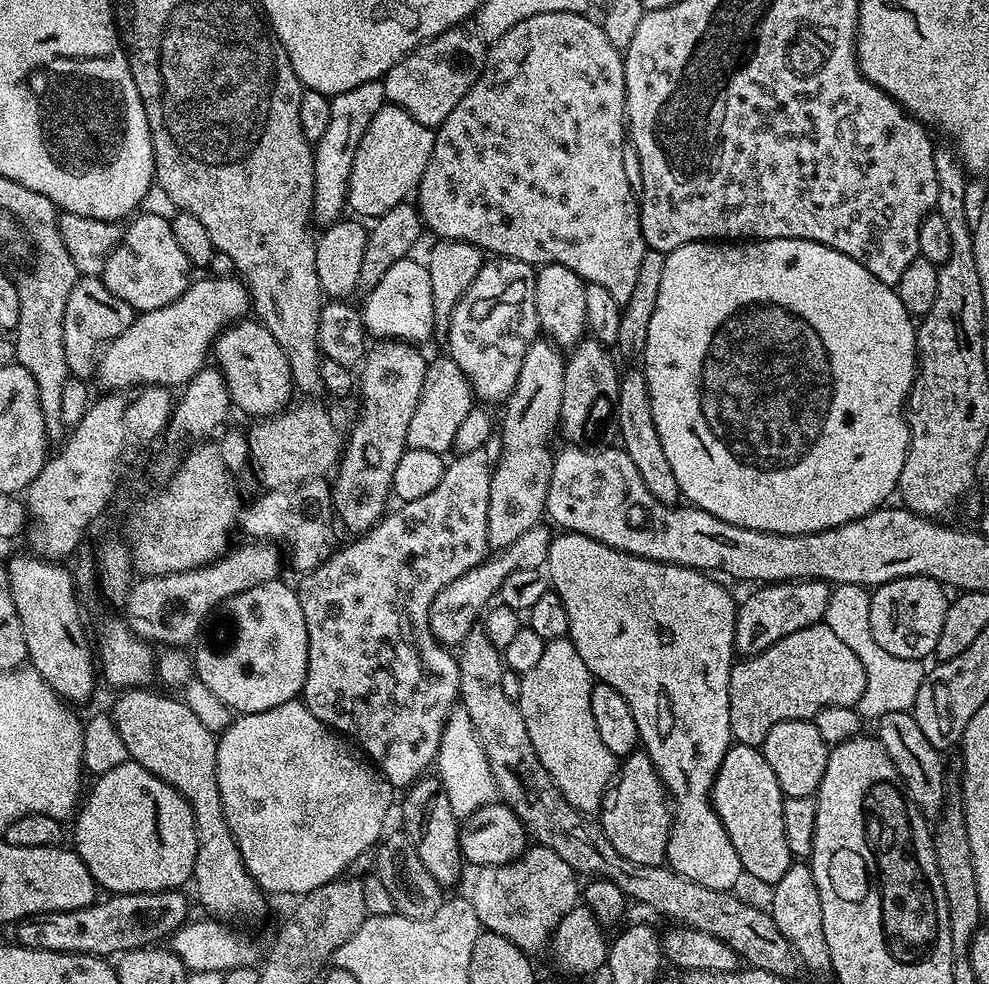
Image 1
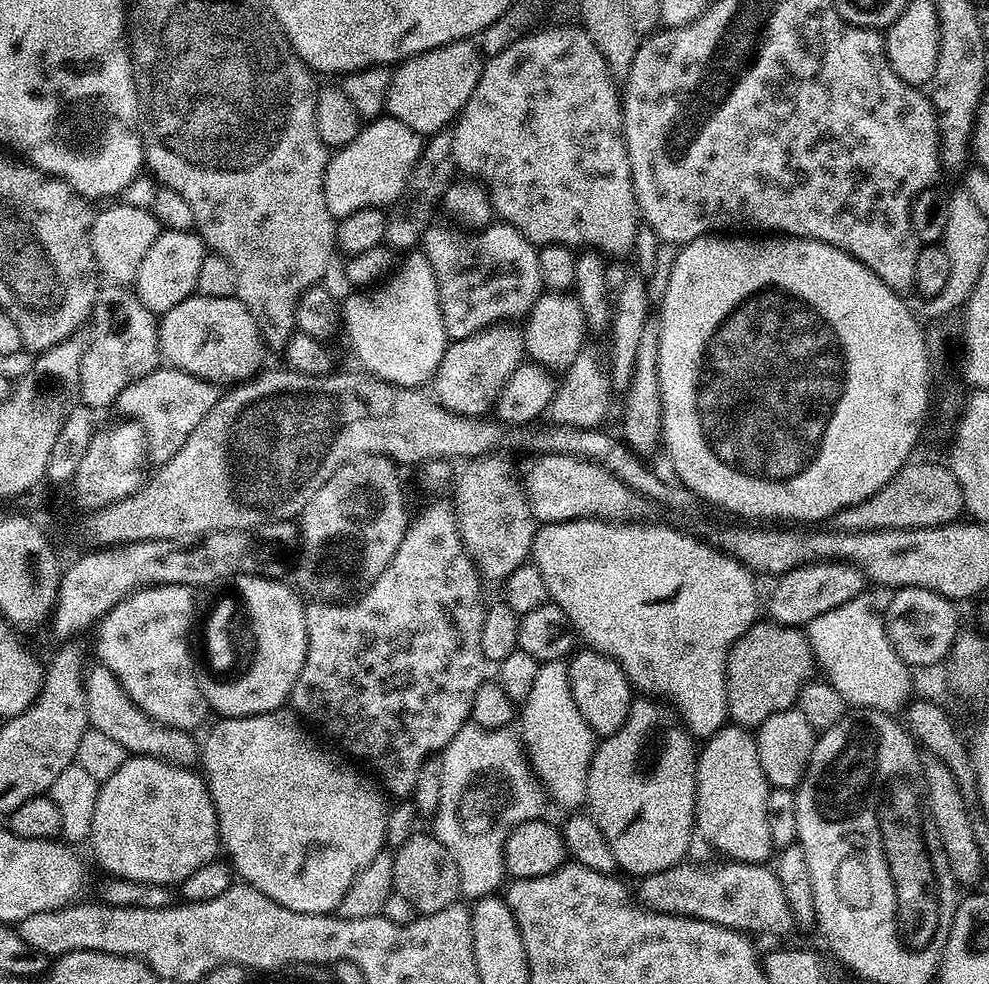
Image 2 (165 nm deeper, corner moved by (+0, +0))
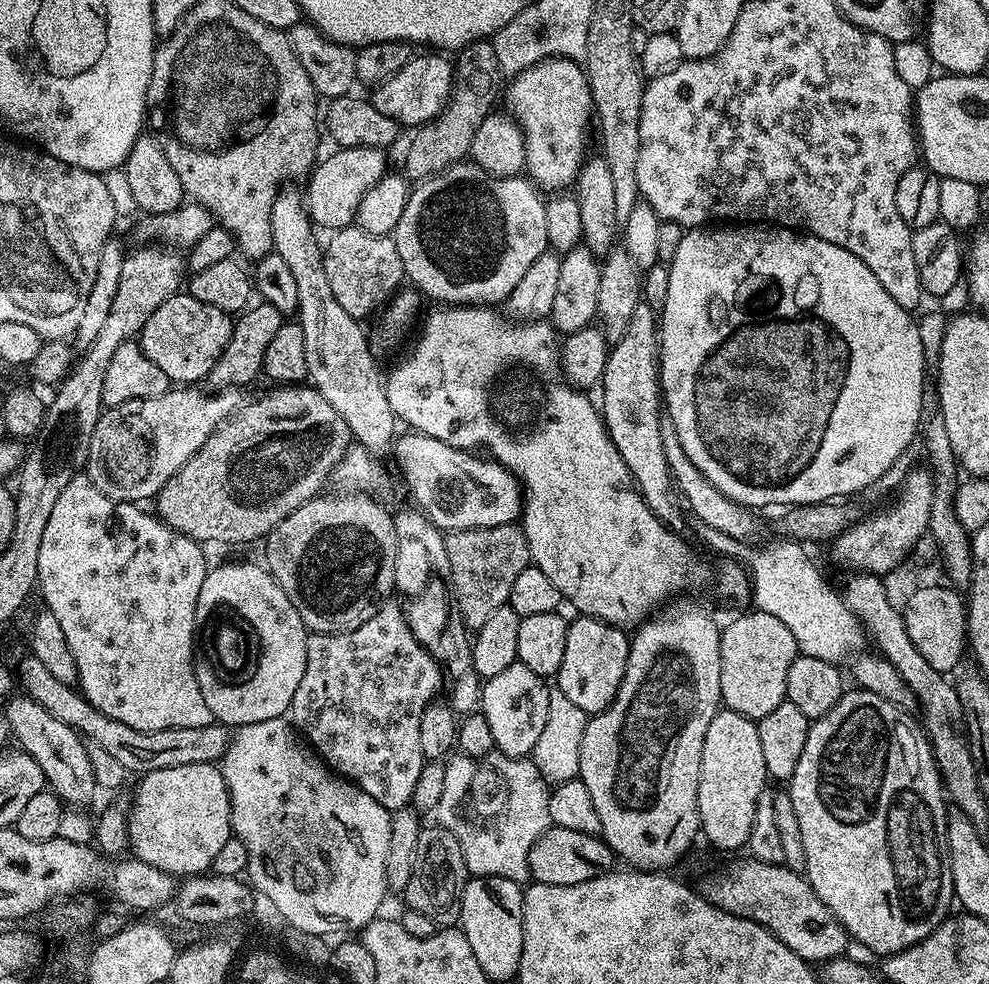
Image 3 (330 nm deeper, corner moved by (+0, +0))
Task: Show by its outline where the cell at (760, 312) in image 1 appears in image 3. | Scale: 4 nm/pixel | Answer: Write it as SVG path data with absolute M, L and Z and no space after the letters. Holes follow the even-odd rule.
M744 222L739 226L701 226L685 231L682 242L678 245L677 253L668 264L670 274L670 286L666 290L666 306L662 309L662 315L658 320L658 339L660 342L660 391L662 393L662 404L666 412L674 420L675 429L678 432L678 439L682 444L686 455L693 462L694 466L722 492L730 497L735 503L744 505L751 510L759 510L767 504L780 504L779 506L791 506L794 504L823 504L835 501L837 498L848 498L851 492L860 492L863 488L871 489L876 480L894 465L894 460L909 451L913 447L912 439L917 439L920 427L920 415L922 414L923 398L926 395L924 389L924 351L922 350L922 338L918 334L918 323L909 309L898 306L882 282L870 274L866 262L862 262L850 250L842 250L842 246L834 246L834 242L826 242L817 236L809 236L800 230L769 226L763 222Z

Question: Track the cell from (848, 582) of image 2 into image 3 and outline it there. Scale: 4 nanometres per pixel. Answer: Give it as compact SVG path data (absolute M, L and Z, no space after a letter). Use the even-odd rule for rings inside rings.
M916 466L895 493L896 501L885 506L873 516L865 515L857 524L851 524L841 536L831 541L832 556L852 574L886 576L900 563L909 559L916 544L928 532L932 498L932 472L927 467Z

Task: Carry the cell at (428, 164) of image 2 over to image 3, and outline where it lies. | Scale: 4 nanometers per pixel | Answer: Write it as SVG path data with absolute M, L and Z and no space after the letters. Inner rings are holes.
M475 40L459 49L454 56L454 79L452 96L447 106L428 124L419 125L408 144L408 153L404 156L403 175L409 181L427 180L444 172L452 164L459 164L472 151L474 134L478 134L478 126L497 107L496 95L501 95L502 73L494 46L488 40Z

